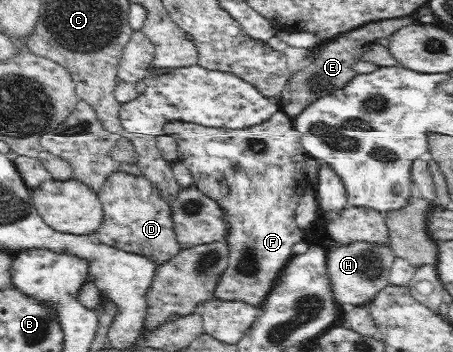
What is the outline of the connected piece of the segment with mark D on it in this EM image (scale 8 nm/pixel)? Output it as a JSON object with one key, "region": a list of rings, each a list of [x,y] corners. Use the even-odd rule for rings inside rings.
{"region":[[[122,171],[109,173],[97,194],[104,213],[103,222],[96,231],[100,244],[146,256],[157,264],[157,267],[173,259],[173,256],[177,256],[182,250],[174,230],[170,203],[163,200],[159,189],[143,174],[133,176]]]}

